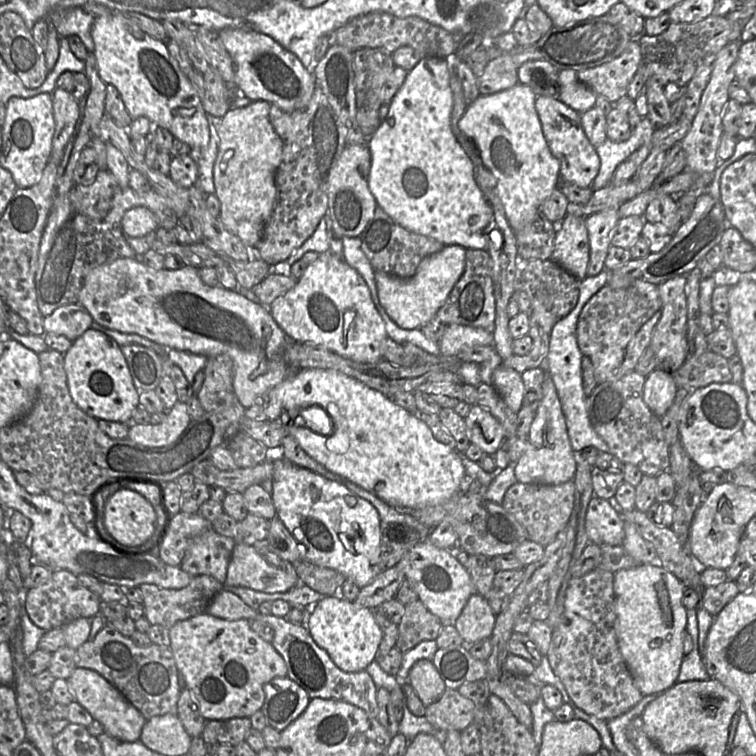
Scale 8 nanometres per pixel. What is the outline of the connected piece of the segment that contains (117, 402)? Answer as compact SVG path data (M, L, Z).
M89 328L72 342L63 356L69 393L82 411L95 419L135 424L132 415L139 405L139 392L121 347L113 338Z

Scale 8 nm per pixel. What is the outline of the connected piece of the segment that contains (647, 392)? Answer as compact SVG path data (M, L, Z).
M656 368L645 378L643 400L656 416L662 418L673 404L677 389L672 375Z

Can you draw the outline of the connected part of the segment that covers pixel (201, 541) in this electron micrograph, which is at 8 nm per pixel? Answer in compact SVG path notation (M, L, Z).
M213 528L196 536L184 556L180 568L192 576L206 574L225 584L234 538L218 534Z

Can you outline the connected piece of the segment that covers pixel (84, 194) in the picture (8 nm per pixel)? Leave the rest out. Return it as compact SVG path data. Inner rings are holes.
M99 169L90 185L74 185L70 199L74 209L97 221L108 214L115 189L119 187L115 176L108 169Z

